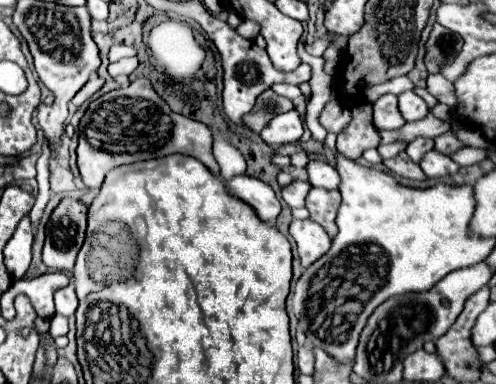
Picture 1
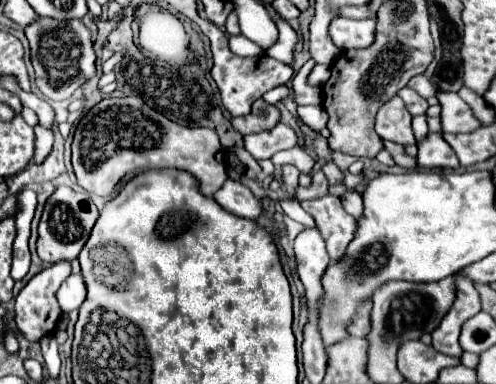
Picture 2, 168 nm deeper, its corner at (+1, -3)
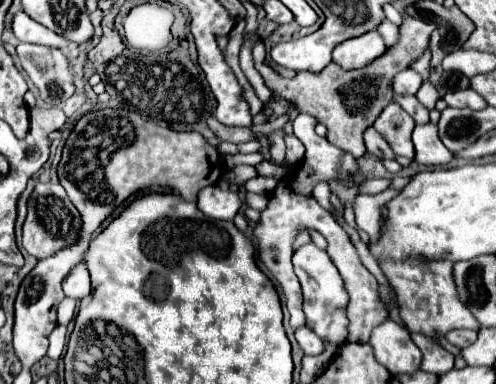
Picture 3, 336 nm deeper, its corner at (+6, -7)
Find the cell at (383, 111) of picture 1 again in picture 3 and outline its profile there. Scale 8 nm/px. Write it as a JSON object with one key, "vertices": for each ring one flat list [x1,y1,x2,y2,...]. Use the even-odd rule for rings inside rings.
{"vertices":[[390,102,376,118,374,128,386,138,396,156,406,156,414,160,414,146,410,140,414,130,414,120,406,110]]}

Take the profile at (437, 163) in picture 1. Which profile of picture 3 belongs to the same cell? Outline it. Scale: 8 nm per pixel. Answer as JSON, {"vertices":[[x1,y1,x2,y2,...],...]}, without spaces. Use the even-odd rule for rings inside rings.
{"vertices":[[434,122,418,124,412,134,412,142,416,148,416,162,426,166,444,166,454,156,452,152,440,142,438,126]]}

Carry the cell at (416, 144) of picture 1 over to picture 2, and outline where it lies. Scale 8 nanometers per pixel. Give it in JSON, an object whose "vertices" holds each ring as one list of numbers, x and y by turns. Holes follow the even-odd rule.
{"vertices":[[415,116,413,118,413,134,415,134,415,140,421,142,427,138,429,130,427,130,427,122,425,122,425,116]]}

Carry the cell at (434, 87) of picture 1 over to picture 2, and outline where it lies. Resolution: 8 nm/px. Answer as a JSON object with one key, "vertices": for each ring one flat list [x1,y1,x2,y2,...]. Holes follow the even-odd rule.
{"vertices":[[437,92,439,104,443,108,441,120,445,120,443,132,473,132,479,128,479,120,473,116,471,108,457,96,457,92]]}

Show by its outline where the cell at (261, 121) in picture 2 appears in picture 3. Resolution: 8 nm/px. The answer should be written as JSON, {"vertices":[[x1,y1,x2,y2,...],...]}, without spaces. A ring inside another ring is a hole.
{"vertices":[[210,116,206,122,208,122,210,130,224,142,238,144,238,142,248,142,248,140,254,138,250,128,226,128,224,124,218,124,218,120,214,120,214,116]]}

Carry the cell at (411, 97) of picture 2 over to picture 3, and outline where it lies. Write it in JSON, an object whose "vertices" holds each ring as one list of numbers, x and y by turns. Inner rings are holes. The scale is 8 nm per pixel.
{"vertices":[[406,68,406,70,402,70,402,72,398,72,394,76,392,88,398,94,416,94,418,88,420,88,420,84,422,84,420,74,416,70,412,70,412,68]]}

